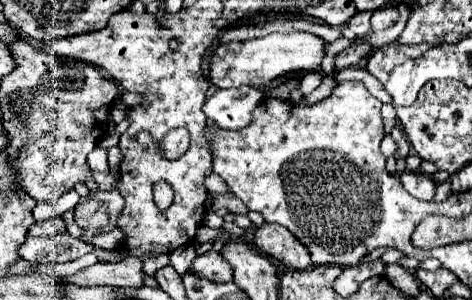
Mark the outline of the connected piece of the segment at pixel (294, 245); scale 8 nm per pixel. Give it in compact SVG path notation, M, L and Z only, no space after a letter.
M263 223L255 227L253 245L257 251L281 261L289 269L307 269L311 265L309 251L283 225Z

